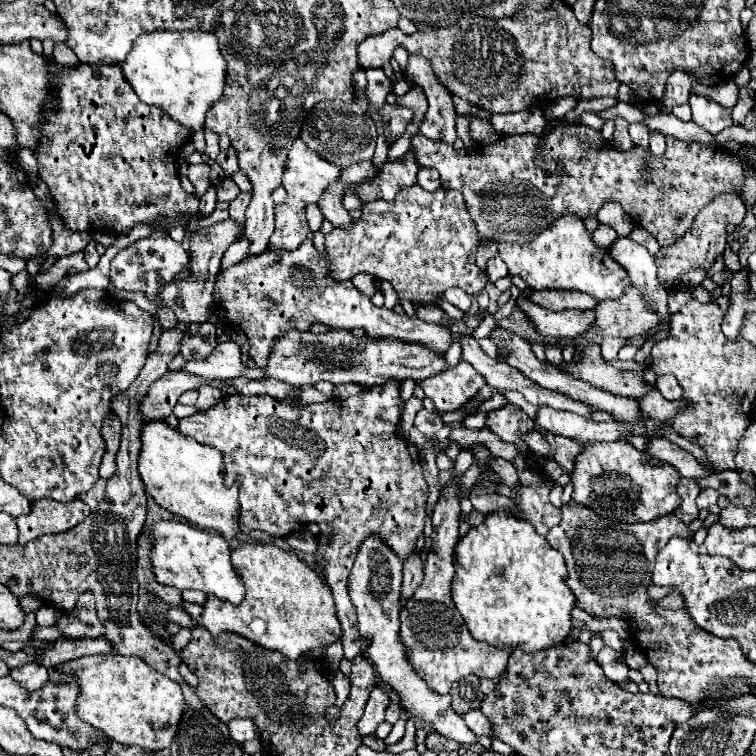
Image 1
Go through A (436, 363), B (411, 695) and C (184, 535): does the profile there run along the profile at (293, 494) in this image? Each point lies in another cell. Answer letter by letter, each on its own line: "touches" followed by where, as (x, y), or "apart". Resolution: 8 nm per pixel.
A: touches (382, 385)
B: touches (348, 583)
C: apart

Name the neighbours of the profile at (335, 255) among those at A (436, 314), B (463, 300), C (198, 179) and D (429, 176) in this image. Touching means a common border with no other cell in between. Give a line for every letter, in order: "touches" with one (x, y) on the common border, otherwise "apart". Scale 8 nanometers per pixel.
A: touches (423, 303)
B: touches (459, 288)
C: apart
D: touches (427, 190)

